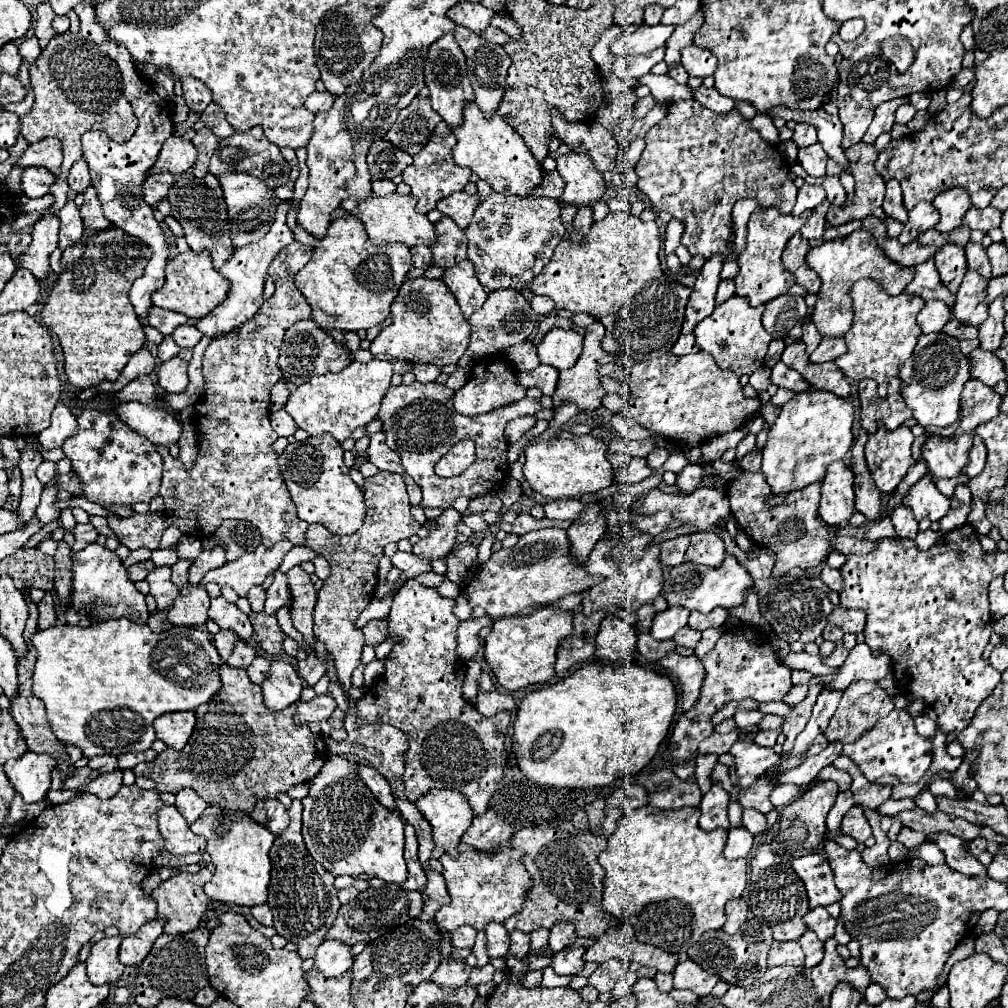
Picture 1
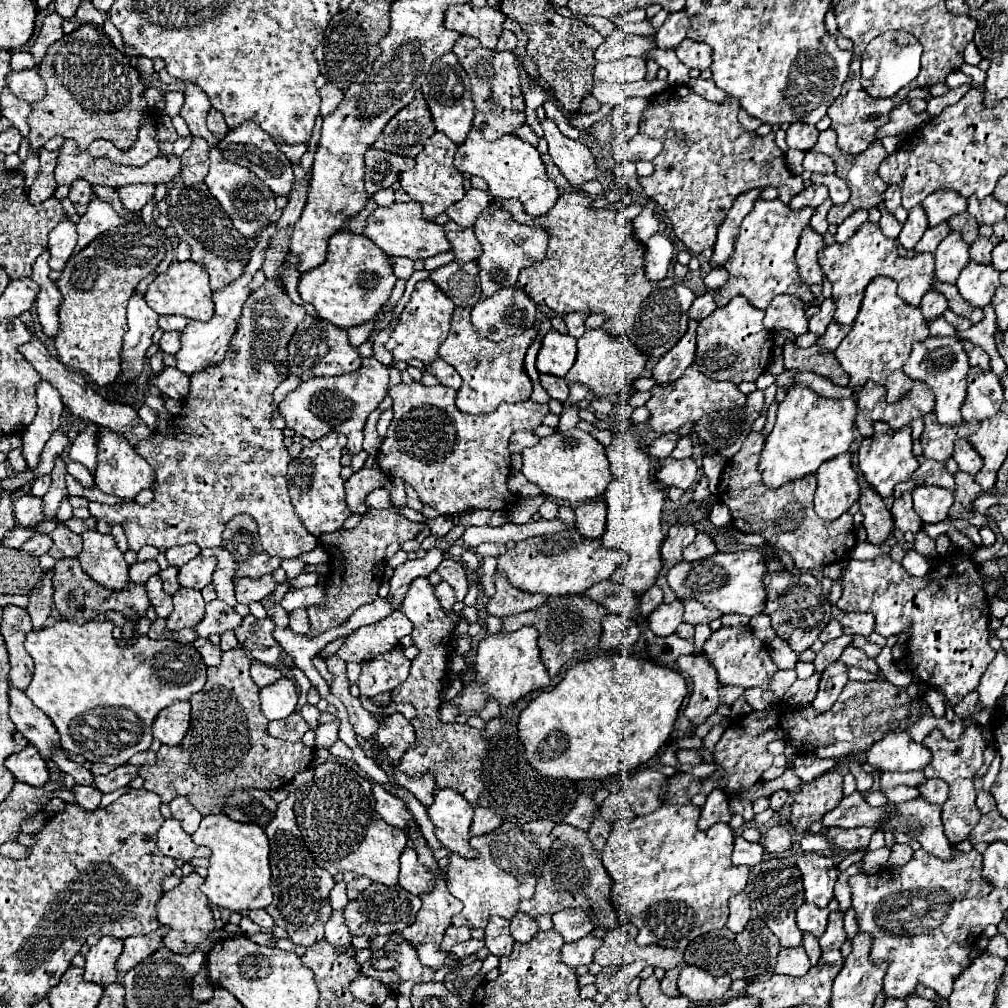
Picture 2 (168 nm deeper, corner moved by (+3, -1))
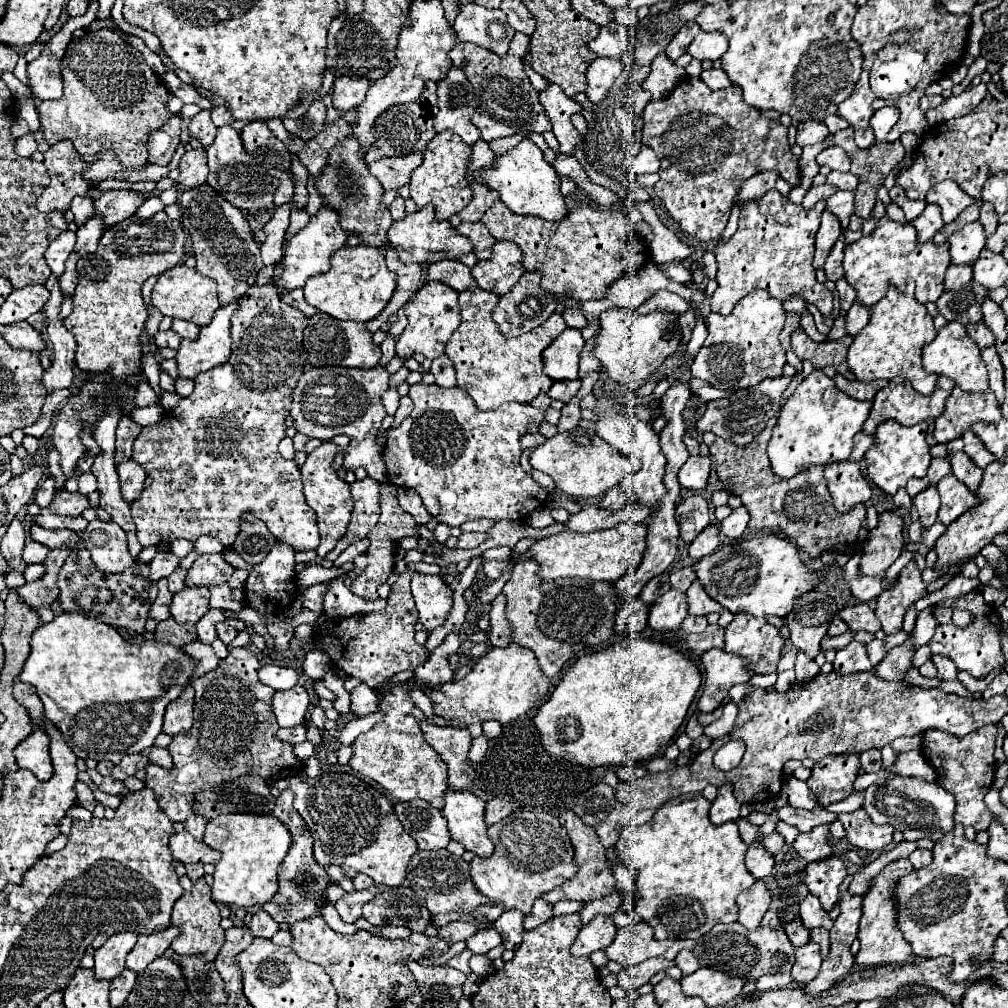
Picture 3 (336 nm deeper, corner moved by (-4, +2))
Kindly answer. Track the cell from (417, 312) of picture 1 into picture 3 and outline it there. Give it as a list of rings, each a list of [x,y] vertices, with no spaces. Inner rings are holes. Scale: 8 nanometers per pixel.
[[[426,283],[404,307],[408,327],[396,341],[396,355],[408,359],[412,353],[422,353],[428,359],[436,359],[444,353],[444,347],[452,333],[460,325],[460,307],[458,307],[458,293],[444,283]]]

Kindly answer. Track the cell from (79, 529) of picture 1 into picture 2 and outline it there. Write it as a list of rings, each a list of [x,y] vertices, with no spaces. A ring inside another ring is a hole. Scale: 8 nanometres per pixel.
[[[57,524],[57,528],[51,532],[53,546],[49,554],[59,560],[59,558],[77,558],[83,546],[83,540],[79,534],[73,534],[65,524]]]

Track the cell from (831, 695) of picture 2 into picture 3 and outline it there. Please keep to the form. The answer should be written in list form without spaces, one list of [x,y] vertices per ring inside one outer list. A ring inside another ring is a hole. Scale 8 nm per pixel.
[[[852,641],[846,649],[836,653],[834,671],[836,673],[856,673],[856,671],[872,671],[872,663],[866,653],[866,645],[860,641]]]

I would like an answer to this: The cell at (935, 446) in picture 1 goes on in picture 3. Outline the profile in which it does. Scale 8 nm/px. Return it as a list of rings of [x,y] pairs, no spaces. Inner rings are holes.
[[[954,387],[946,401],[946,411],[936,419],[934,437],[938,443],[946,445],[974,423],[994,423],[1001,417],[1001,409],[990,389],[984,393],[966,393]]]

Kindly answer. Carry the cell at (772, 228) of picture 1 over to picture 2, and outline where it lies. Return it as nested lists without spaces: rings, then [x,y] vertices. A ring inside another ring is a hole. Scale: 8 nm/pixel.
[[[757,200],[753,210],[743,218],[741,232],[735,242],[735,252],[725,264],[729,280],[717,296],[717,306],[729,304],[735,296],[745,296],[751,306],[765,310],[777,294],[793,294],[803,302],[813,302],[815,296],[811,288],[803,280],[799,280],[793,260],[799,234],[809,224],[813,212],[813,208],[793,212],[787,204],[781,204],[779,200]]]

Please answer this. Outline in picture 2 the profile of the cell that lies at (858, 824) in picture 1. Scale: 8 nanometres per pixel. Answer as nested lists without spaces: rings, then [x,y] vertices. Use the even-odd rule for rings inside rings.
[[[829,828],[827,830],[827,838],[833,840],[839,848],[843,850],[859,850],[859,848],[867,848],[871,834],[875,832],[875,828]]]

